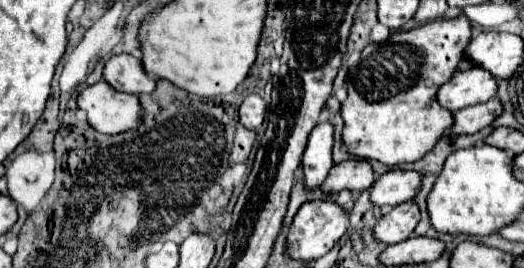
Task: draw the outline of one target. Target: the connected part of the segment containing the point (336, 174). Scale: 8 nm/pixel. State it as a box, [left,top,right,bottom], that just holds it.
[321,159,375,195]

